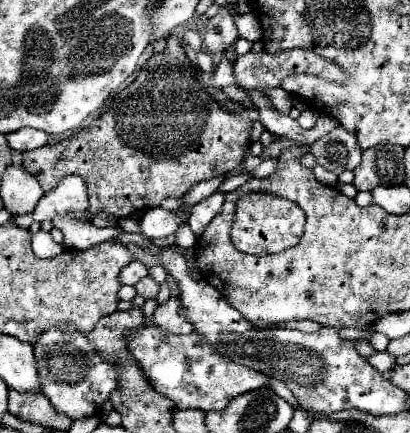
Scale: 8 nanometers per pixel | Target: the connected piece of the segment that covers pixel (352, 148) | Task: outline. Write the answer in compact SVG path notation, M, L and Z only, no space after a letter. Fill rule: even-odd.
M341 126L319 138L309 146L315 162L329 172L341 174L343 170L355 170L361 164L361 148L357 138L345 132Z

